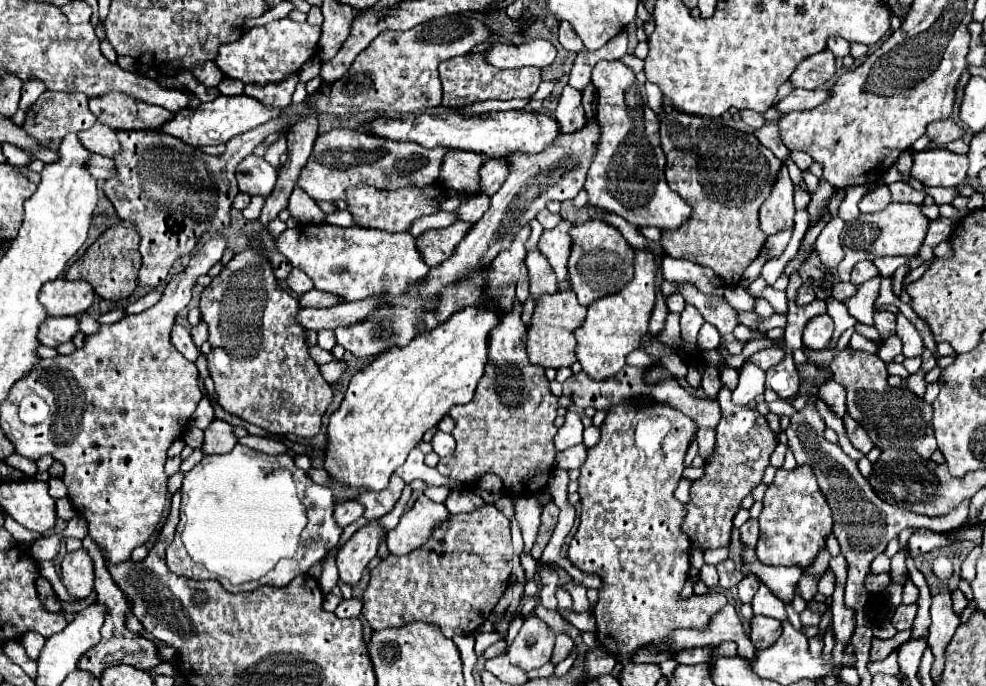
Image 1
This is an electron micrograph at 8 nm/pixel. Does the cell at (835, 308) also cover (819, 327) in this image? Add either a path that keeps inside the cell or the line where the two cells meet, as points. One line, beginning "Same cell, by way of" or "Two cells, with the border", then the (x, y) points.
Two cells, with the border (826, 349), (828, 345), (831, 343), (834, 334), (834, 323), (831, 317), (827, 315), (827, 312)

